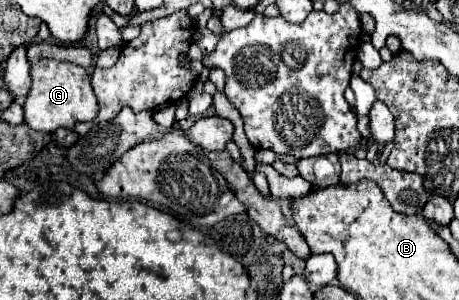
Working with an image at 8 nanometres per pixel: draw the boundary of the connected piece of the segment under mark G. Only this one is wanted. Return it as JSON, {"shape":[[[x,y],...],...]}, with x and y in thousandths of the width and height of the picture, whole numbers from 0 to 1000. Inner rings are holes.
{"shape":[[[83,200],[65,227],[70,293],[52,340],[52,407],[70,433],[118,440],[122,427],[161,427],[166,407],[196,407],[214,380],[214,340],[196,293],[196,253],[179,220],[122,200]]]}

